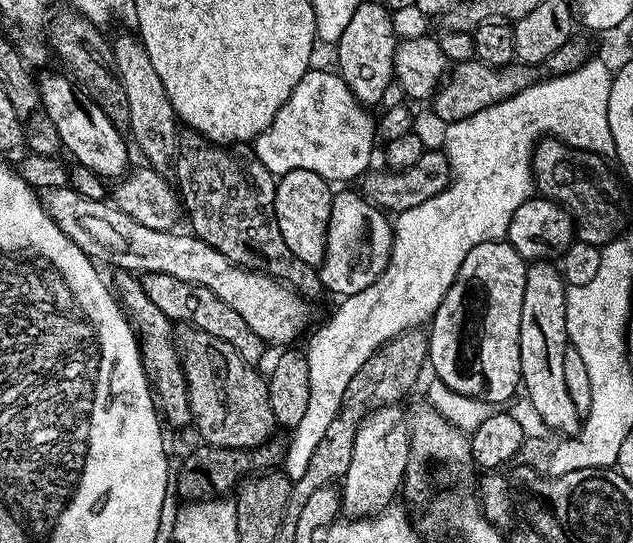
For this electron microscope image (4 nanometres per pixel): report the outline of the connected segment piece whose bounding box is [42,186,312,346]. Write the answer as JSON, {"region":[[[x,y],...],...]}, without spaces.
{"region":[[[70,186],[49,188],[43,193],[42,203],[58,230],[62,230],[62,234],[66,234],[66,238],[70,238],[70,242],[91,256],[93,261],[101,265],[113,264],[113,269],[133,274],[170,274],[170,278],[182,278],[182,282],[206,286],[206,290],[214,290],[226,306],[242,314],[246,326],[250,326],[250,330],[254,330],[265,345],[295,345],[292,343],[303,334],[312,316],[308,309],[309,301],[295,288],[289,288],[265,272],[241,268],[194,234],[179,236],[176,230],[150,230],[150,226],[134,222],[130,214],[122,214],[115,203],[107,199],[82,198],[82,194]]]}

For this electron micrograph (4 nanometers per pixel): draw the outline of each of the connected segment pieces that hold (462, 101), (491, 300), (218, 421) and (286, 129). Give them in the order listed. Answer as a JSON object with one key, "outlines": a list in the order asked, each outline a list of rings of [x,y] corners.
{"outlines":[[[[475,58],[467,60],[455,65],[436,91],[432,99],[434,112],[442,124],[452,124],[464,120],[468,116],[530,87],[539,81],[538,72],[539,69],[535,65],[525,65],[519,62],[506,64],[501,68],[492,68]]],[[[507,239],[482,242],[466,254],[454,282],[448,288],[444,301],[432,315],[428,334],[428,359],[436,371],[439,383],[466,398],[481,400],[484,404],[504,406],[521,387],[520,327],[522,326],[522,298],[526,294],[528,264],[508,244]]],[[[181,325],[177,329],[176,343],[178,349],[181,350],[181,364],[184,367],[184,373],[186,374],[187,380],[187,390],[190,394],[190,406],[192,412],[192,419],[194,428],[197,428],[199,434],[203,437],[201,438],[207,445],[214,447],[226,447],[232,449],[242,449],[249,450],[251,448],[256,448],[258,446],[263,446],[264,443],[268,441],[275,429],[276,423],[273,418],[273,411],[270,410],[269,402],[269,390],[267,379],[261,374],[261,376],[256,372],[258,371],[255,367],[247,364],[240,354],[235,350],[228,342],[223,342],[222,338],[215,338],[212,334],[207,334],[204,330],[198,330],[197,328],[191,327],[189,325]]],[[[309,70],[302,82],[294,86],[272,125],[256,137],[256,157],[277,178],[290,170],[314,170],[314,174],[329,182],[359,181],[369,171],[372,151],[378,145],[377,121],[368,112],[371,111],[354,98],[335,71]]]]}

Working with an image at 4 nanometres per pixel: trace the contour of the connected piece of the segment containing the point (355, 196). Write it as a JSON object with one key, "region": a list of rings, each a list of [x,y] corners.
{"region":[[[337,191],[332,198],[328,219],[328,241],[323,264],[319,265],[320,283],[336,298],[353,296],[370,286],[388,269],[392,257],[394,224],[379,208],[368,203],[359,191]]]}

